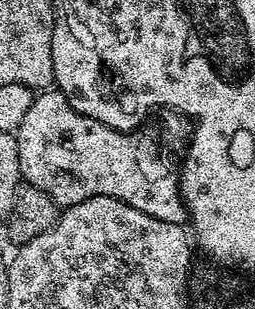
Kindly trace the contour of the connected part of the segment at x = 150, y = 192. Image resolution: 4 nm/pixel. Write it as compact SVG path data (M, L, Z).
M43 90L36 95L33 106L29 106L17 133L17 150L21 153L21 174L24 181L49 194L55 204L70 206L85 202L85 198L112 196L153 218L161 218L161 222L179 224L179 209L183 206L183 198L177 191L179 180L171 180L171 172L159 172L159 160L155 160L155 148L151 148L151 140L145 140L145 172L141 172L145 176L141 178L135 160L131 160L139 156L131 152L133 144L133 140L121 138L121 132L117 130L105 130L104 124L88 122L87 116L77 111L68 102L67 96L58 90Z

